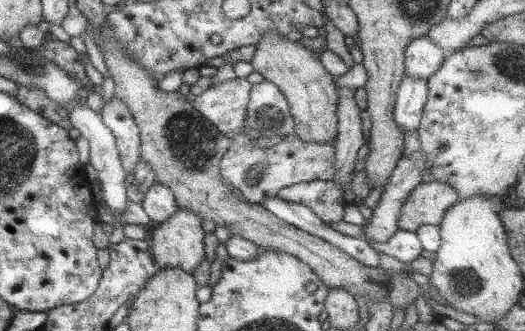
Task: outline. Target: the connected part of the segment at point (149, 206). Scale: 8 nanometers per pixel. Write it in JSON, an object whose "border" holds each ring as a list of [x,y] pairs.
{"border":[[[154,182],[144,194],[141,205],[154,224],[162,225],[176,214],[177,202],[172,190],[158,182]]]}

